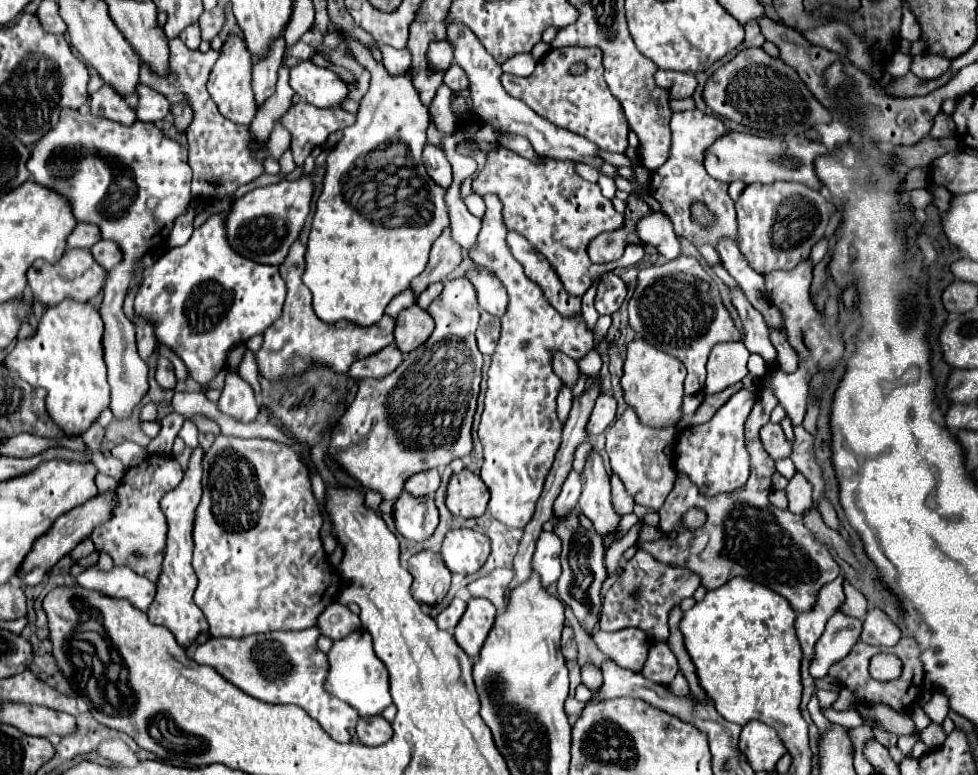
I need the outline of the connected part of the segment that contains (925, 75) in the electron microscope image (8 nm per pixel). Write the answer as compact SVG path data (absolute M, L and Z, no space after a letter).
M923 51L923 53L913 55L911 71L919 79L937 79L949 69L949 65L951 65L949 59L941 59L939 55L929 55L929 51Z

